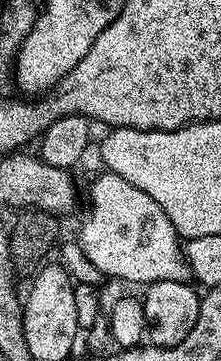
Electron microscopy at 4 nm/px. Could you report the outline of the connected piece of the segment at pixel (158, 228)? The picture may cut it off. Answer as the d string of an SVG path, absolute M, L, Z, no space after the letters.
M100 173L100 177L91 185L91 206L79 225L79 245L88 263L107 277L120 277L140 287L151 285L154 281L187 281L191 277L191 268L183 256L181 238L173 223L169 223L169 215L165 215L165 211L161 211L161 207L157 207L157 203L153 203L153 199L149 199L141 187L133 187L129 179L116 173Z

